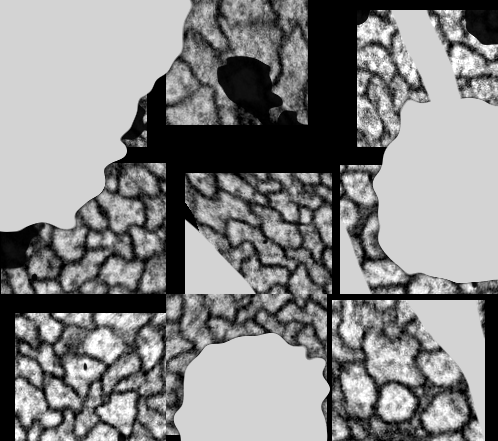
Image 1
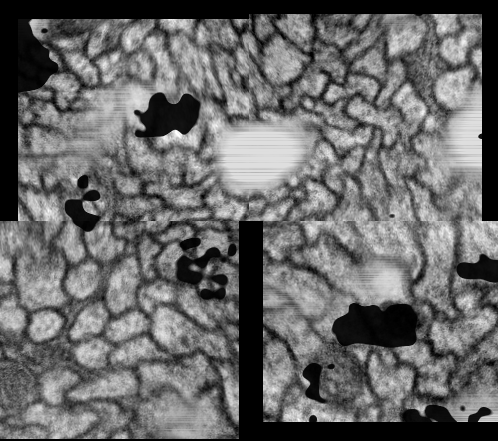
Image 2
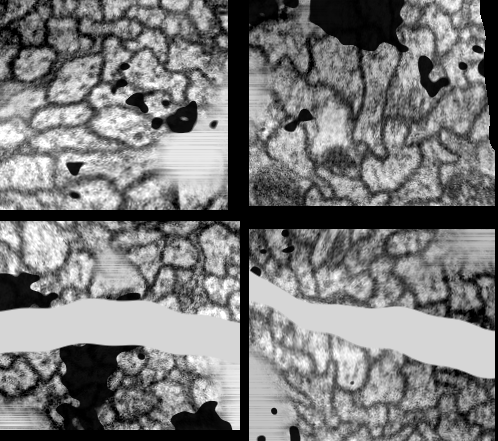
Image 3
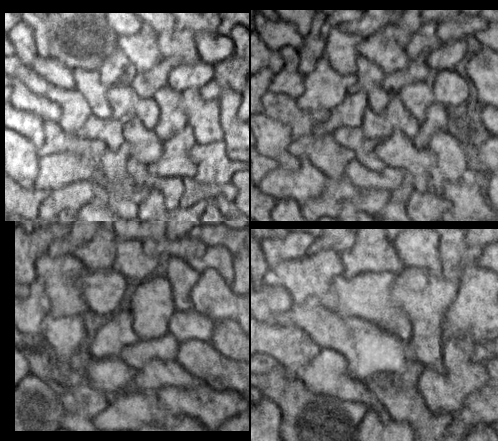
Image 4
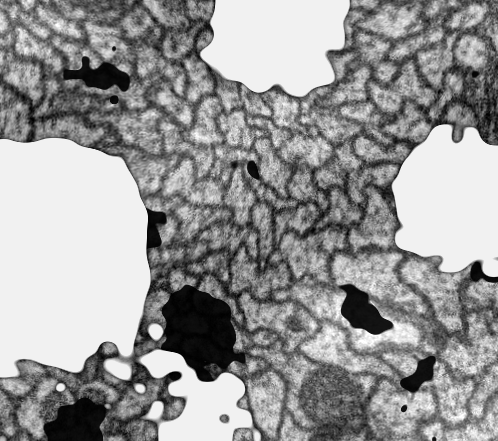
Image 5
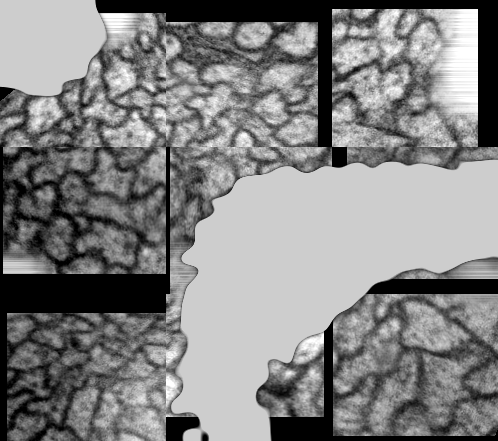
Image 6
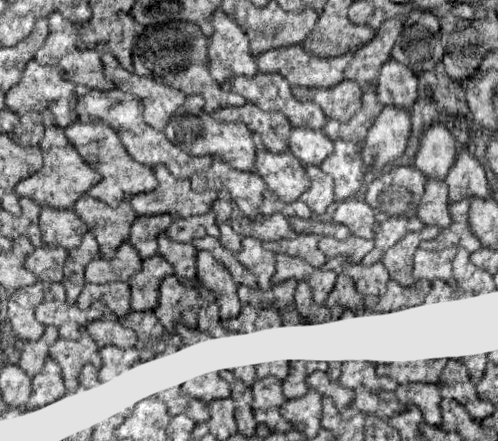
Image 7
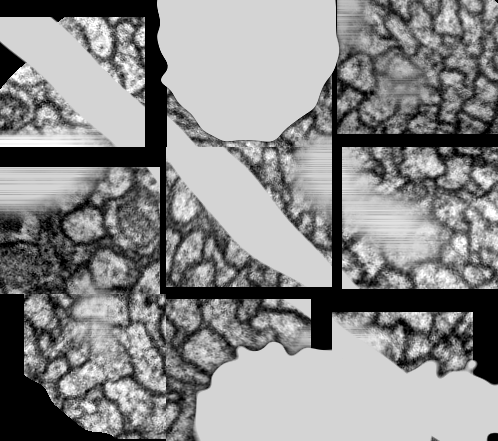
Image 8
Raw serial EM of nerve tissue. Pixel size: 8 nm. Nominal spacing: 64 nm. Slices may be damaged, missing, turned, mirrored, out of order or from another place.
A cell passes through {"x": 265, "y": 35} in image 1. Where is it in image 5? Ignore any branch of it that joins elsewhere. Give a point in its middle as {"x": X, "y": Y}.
{"x": 371, "y": 273}

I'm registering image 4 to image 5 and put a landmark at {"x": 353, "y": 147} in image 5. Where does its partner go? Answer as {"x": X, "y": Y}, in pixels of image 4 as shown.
{"x": 343, "y": 174}

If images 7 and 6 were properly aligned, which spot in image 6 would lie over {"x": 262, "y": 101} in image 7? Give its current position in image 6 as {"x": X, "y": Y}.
{"x": 373, "y": 339}

